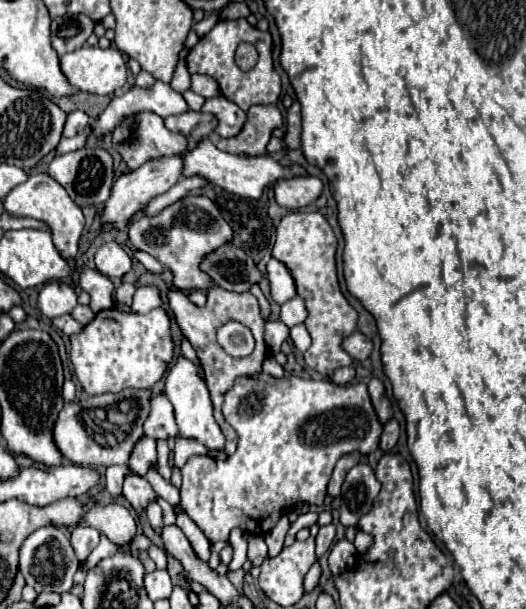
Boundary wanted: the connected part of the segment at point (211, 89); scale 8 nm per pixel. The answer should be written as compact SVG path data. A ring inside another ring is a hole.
M192 73L192 91L202 95L202 97L216 97L218 95L218 83L212 77Z

